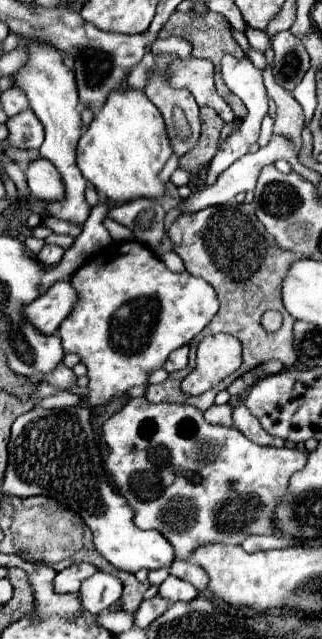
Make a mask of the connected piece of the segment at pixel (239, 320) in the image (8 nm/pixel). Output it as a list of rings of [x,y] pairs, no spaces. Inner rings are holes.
[[[244,202],[244,204],[224,204],[224,206],[210,206],[204,208],[192,216],[180,216],[174,220],[174,224],[168,230],[170,240],[174,242],[174,252],[184,260],[186,270],[192,276],[198,276],[206,280],[218,294],[220,300],[220,310],[216,316],[210,320],[210,324],[194,336],[190,342],[190,362],[184,370],[178,370],[170,374],[162,384],[148,386],[146,390],[146,400],[150,402],[184,402],[190,406],[196,406],[198,410],[208,410],[214,404],[214,398],[220,390],[228,388],[232,380],[242,376],[244,372],[252,370],[254,366],[266,362],[266,360],[282,360],[282,364],[288,368],[296,362],[296,352],[294,352],[294,318],[286,312],[282,298],[280,298],[280,286],[290,270],[290,264],[294,260],[300,260],[304,256],[298,256],[296,252],[278,248],[274,236],[270,236],[264,230],[264,224],[256,218],[254,206]],[[266,310],[280,310],[284,314],[284,324],[278,332],[266,332],[260,324],[260,318]],[[206,334],[232,334],[242,342],[244,348],[244,360],[242,366],[226,378],[220,386],[200,394],[200,396],[182,396],[180,400],[180,382],[192,372],[194,368],[194,354],[196,354],[196,344],[200,338]]]

